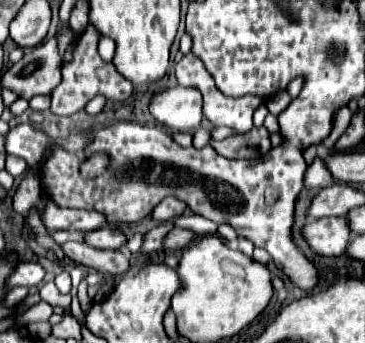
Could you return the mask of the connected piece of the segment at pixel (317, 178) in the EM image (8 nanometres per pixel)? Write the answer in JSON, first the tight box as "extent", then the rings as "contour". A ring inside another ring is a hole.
{"extent":[305,161,341,189],"contour":[[[315,161],[315,163],[309,165],[309,169],[307,169],[305,185],[307,185],[307,187],[313,187],[313,189],[321,189],[321,187],[333,187],[333,185],[341,185],[341,183],[329,175],[327,167],[325,167],[321,161]]]}

